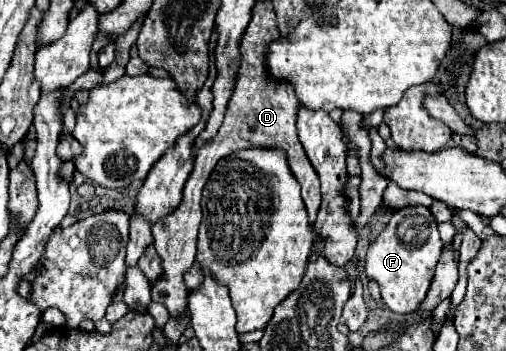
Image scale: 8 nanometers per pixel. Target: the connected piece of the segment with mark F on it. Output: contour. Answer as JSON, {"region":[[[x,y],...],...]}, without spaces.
{"region":[[[423,205],[397,209],[385,229],[379,233],[377,241],[371,243],[365,257],[365,271],[381,287],[381,299],[389,311],[399,315],[409,315],[419,311],[421,301],[427,295],[427,289],[433,279],[435,265],[439,261],[443,243],[437,231],[437,221],[431,211]]]}

